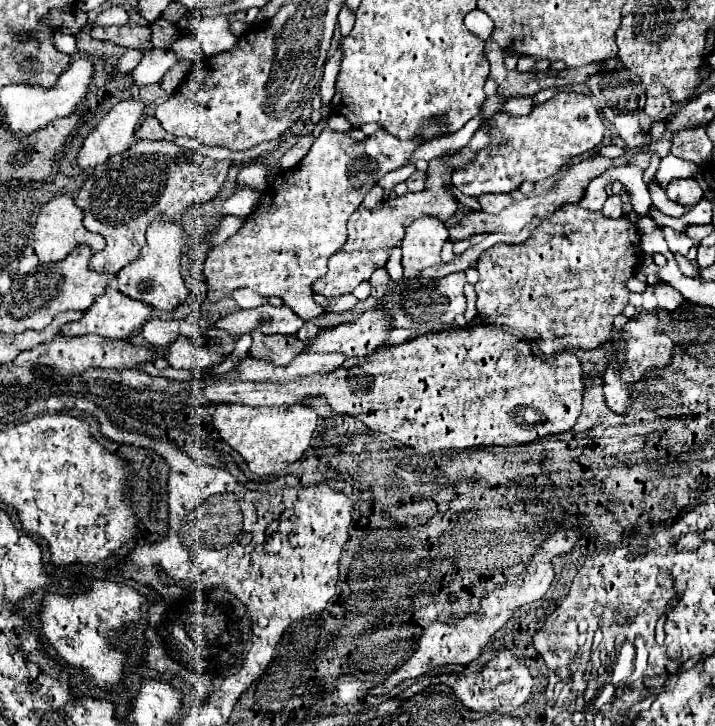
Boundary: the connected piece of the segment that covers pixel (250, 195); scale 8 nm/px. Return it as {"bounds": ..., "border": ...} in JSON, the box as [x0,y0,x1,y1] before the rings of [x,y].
{"bounds":[219,190,261,218],"border":[[[237,190],[231,198],[227,198],[227,200],[223,202],[223,208],[221,208],[221,212],[219,212],[219,218],[223,218],[223,216],[247,218],[247,216],[253,212],[253,208],[255,208],[255,204],[257,204],[259,198],[261,198],[259,192]]]}

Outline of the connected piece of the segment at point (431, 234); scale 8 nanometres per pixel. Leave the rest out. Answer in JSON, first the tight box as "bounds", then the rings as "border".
{"bounds":[401,218,449,272],"border":[[[429,218],[415,220],[407,228],[407,234],[405,234],[405,240],[403,240],[403,246],[401,246],[401,250],[403,250],[403,268],[421,272],[423,268],[441,264],[441,248],[443,248],[447,238],[449,238],[449,234],[447,234],[445,224],[437,224],[437,220],[429,220]]]}

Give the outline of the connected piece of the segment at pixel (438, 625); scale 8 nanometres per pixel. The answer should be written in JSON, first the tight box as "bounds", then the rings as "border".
{"bounds":[369,530,581,696],"border":[[[559,530],[551,536],[545,538],[545,542],[541,542],[533,554],[529,556],[529,566],[515,576],[513,580],[507,580],[503,584],[499,584],[495,590],[491,590],[485,598],[481,598],[479,602],[479,612],[473,612],[453,624],[443,624],[443,622],[433,622],[423,636],[419,638],[419,648],[417,652],[399,668],[399,672],[395,676],[389,676],[385,682],[381,682],[379,686],[375,686],[369,694],[373,696],[383,696],[389,694],[395,686],[403,684],[405,680],[416,678],[419,676],[431,676],[431,672],[435,672],[437,668],[443,668],[447,664],[457,664],[457,666],[469,666],[471,662],[475,662],[483,648],[487,646],[489,638],[507,624],[507,620],[515,614],[515,610],[519,610],[525,604],[533,604],[535,600],[543,598],[545,592],[549,590],[551,582],[553,582],[553,558],[557,556],[565,556],[573,550],[575,542],[581,538],[581,530]]]}

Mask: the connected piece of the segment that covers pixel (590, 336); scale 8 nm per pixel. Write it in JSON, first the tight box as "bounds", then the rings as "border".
{"bounds":[475,204,641,356],"border":[[[566,204],[563,208],[553,213],[552,218],[545,219],[527,238],[527,242],[521,244],[505,244],[499,242],[491,248],[487,248],[481,258],[479,258],[479,282],[475,284],[475,292],[477,292],[477,310],[479,310],[479,318],[485,320],[485,324],[499,324],[503,328],[507,328],[509,332],[521,336],[523,340],[535,344],[541,352],[545,352],[545,356],[551,356],[555,352],[563,352],[563,350],[593,350],[603,346],[605,342],[609,342],[611,330],[613,330],[613,320],[617,314],[623,312],[623,308],[627,306],[627,298],[629,298],[629,290],[625,288],[623,282],[627,282],[633,276],[633,270],[637,270],[639,266],[639,258],[641,258],[641,236],[639,230],[635,228],[635,224],[627,218],[605,218],[602,211],[591,211],[583,209],[579,204]]]}

